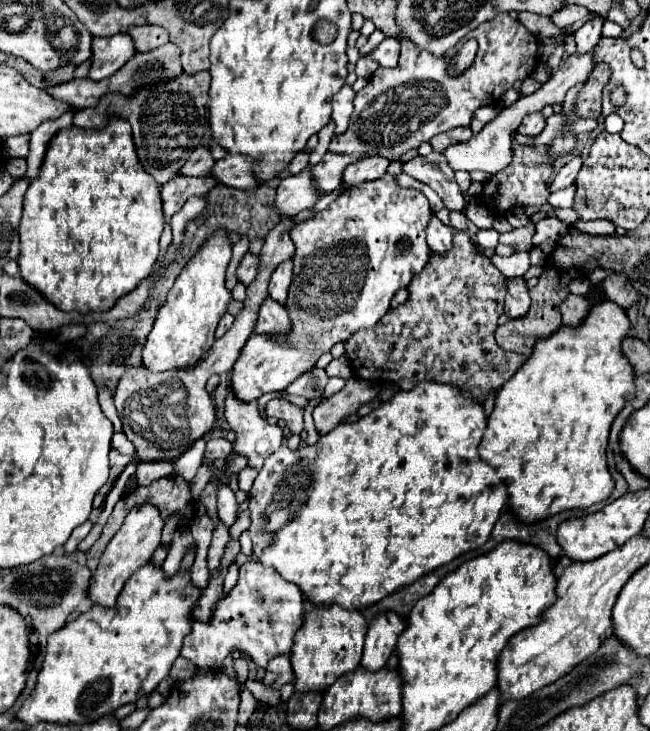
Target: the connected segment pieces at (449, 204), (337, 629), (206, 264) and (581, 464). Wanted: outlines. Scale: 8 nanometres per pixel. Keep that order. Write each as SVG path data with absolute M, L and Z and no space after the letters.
M442 153L414 157L412 161L404 163L404 173L408 173L416 181L432 187L448 211L464 211L464 207L466 207L464 195L454 179L452 167L448 167L448 161L444 159Z
M316 607L304 617L304 625L294 637L290 663L294 669L294 689L300 693L324 691L340 675L354 671L362 659L364 635L368 623L360 611L344 611L342 607Z
M226 231L212 235L204 247L188 261L188 267L178 275L164 307L156 315L156 323L142 351L142 365L152 371L184 369L196 365L214 343L214 331L222 315L226 313L232 293L224 285L226 267L232 257L232 247L228 243Z
M604 301L600 305L594 305L588 313L588 317L578 325L578 327L562 327L558 333L550 335L548 339L538 339L534 353L530 355L530 359L526 361L526 365L520 367L520 371L516 371L516 375L502 385L502 389L496 393L496 403L494 403L494 411L488 417L488 425L486 431L482 433L482 443L478 447L480 451L480 459L488 465L492 465L496 469L496 473L500 475L500 479L504 479L506 487L508 487L508 507L512 511L512 515L522 521L522 523L536 523L542 519L548 519L552 515L558 515L562 511L568 509L586 509L590 505L596 505L600 501L606 501L614 489L614 481L610 477L608 465L606 465L606 445L608 445L608 435L610 435L610 427L616 419L616 415L624 409L628 399L634 399L634 371L628 363L628 359L622 355L620 345L622 339L626 337L630 329L630 321L628 315L622 307L618 307L612 301Z

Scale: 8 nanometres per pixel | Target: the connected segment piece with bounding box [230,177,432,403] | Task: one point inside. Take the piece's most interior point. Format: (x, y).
(378, 226)

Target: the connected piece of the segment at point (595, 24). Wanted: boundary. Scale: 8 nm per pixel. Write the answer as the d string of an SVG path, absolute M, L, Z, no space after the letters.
M598 17L598 19L592 19L588 21L584 27L580 27L576 33L574 33L574 39L576 39L576 53L578 55L584 55L588 51L594 49L594 45L600 41L600 31L602 31L602 25L604 25L604 19Z

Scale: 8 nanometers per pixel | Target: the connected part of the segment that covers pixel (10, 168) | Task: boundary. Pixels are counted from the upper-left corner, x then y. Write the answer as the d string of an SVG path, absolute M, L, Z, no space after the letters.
M11 158L6 164L6 170L14 178L24 176L27 171L26 158Z

